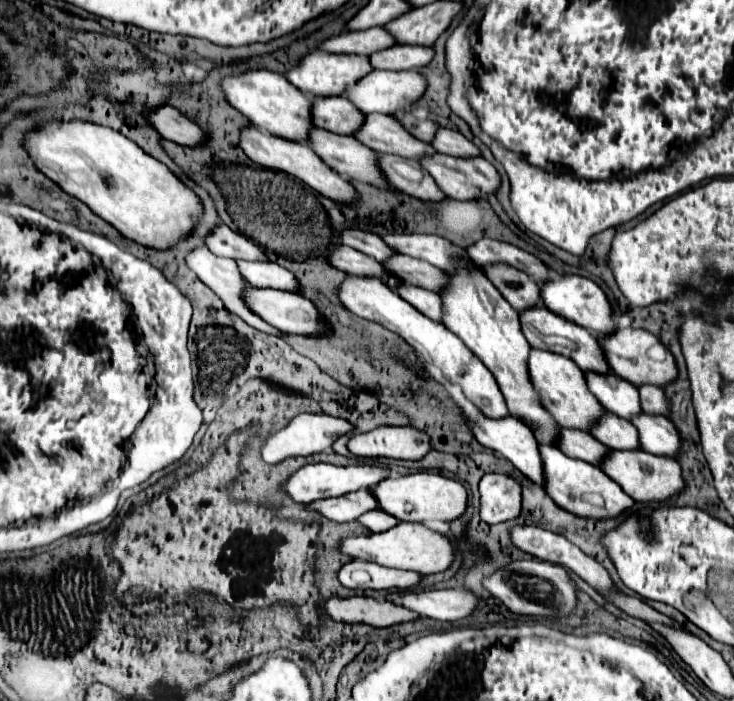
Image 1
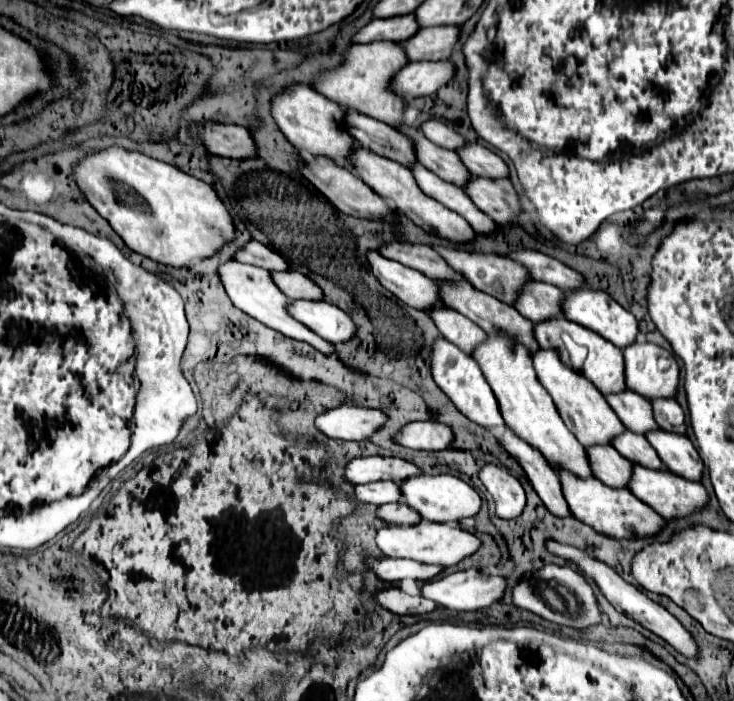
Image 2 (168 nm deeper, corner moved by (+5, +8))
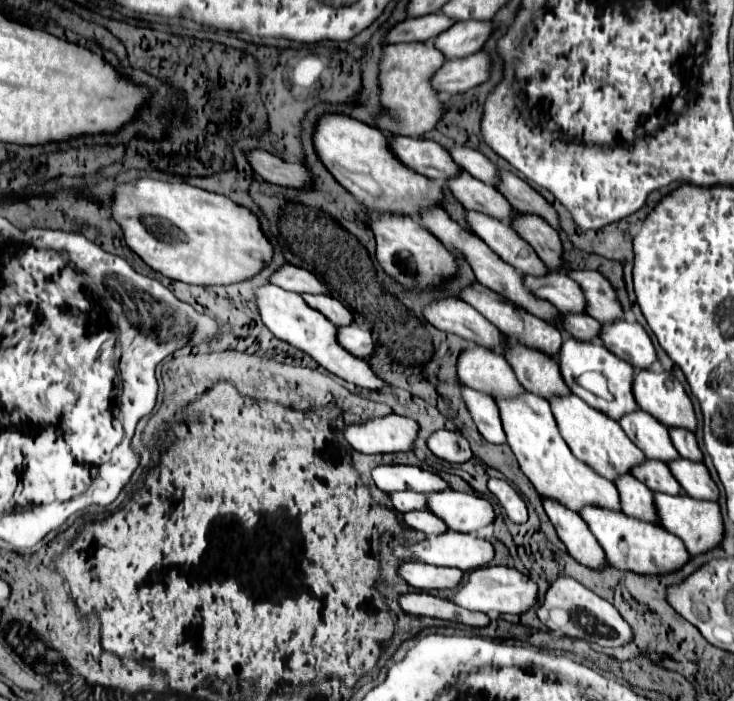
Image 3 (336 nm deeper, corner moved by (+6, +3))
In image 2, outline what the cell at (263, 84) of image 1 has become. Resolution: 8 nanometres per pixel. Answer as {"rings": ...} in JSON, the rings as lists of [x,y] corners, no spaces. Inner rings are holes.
{"rings":[[[291,86],[285,94],[277,96],[273,100],[273,118],[279,124],[281,132],[287,136],[287,140],[313,154],[313,156],[327,156],[337,164],[343,166],[353,166],[351,156],[359,148],[359,142],[353,140],[345,132],[345,108],[341,108],[337,102],[321,96],[317,90],[309,86]]]}

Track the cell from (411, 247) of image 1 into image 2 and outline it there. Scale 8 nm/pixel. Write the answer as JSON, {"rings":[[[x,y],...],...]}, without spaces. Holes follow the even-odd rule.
{"rings":[[[433,246],[445,260],[447,264],[461,272],[477,290],[487,292],[491,296],[495,296],[497,300],[503,300],[507,304],[517,302],[517,292],[521,292],[521,284],[525,284],[525,280],[531,280],[529,272],[525,272],[525,268],[521,268],[521,264],[513,264],[513,260],[505,258],[505,256],[487,256],[487,254],[467,254],[467,252],[457,252],[451,248],[443,248],[443,246]]]}

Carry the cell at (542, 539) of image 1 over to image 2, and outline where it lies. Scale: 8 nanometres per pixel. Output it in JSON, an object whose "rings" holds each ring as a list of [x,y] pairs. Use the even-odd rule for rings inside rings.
{"rings":[[[547,540],[545,544],[547,544],[547,548],[549,548],[551,552],[555,552],[557,556],[561,556],[561,558],[565,558],[565,560],[575,562],[587,576],[591,576],[591,578],[597,582],[597,586],[601,588],[601,592],[607,596],[607,600],[615,606],[617,612],[625,614],[627,618],[635,620],[635,622],[641,624],[643,628],[647,628],[647,630],[651,630],[653,634],[661,636],[665,642],[669,642],[669,644],[671,644],[675,650],[679,650],[681,654],[685,654],[685,656],[689,656],[689,658],[695,658],[695,656],[697,656],[695,640],[693,640],[691,634],[681,626],[681,622],[679,622],[675,616],[671,616],[663,606],[659,606],[659,604],[653,602],[651,598],[647,598],[647,596],[645,596],[641,590],[637,590],[633,584],[625,582],[613,568],[609,568],[607,564],[603,564],[603,562],[599,562],[599,560],[593,560],[591,556],[587,556],[585,552],[579,552],[579,550],[573,548],[573,546],[557,544],[555,540]]]}

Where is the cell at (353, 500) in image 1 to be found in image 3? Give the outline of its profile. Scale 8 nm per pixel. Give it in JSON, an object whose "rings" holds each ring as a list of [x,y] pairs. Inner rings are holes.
{"rings":[[[394,491],[394,493],[388,493],[388,497],[390,497],[392,507],[400,513],[406,513],[412,509],[426,509],[424,495],[416,491]]]}

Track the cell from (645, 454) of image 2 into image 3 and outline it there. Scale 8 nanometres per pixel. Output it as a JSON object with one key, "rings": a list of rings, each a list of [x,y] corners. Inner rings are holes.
{"rings":[[[646,459],[644,463],[632,467],[632,475],[642,481],[648,489],[662,489],[664,493],[680,493],[680,483],[668,473],[668,465],[662,461]]]}

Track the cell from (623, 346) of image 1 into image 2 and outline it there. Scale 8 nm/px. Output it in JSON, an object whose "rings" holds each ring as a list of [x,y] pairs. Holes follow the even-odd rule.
{"rings":[[[635,342],[623,350],[627,388],[657,400],[657,396],[675,398],[679,386],[679,366],[671,352],[651,342]]]}

